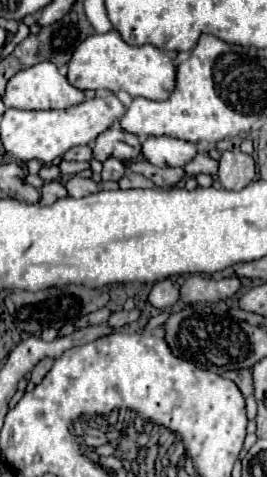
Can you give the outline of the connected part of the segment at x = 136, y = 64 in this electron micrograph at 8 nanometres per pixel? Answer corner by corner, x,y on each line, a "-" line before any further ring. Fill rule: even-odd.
116,30
106,34
88,36
72,54
68,62
68,82
78,90
126,90
130,96
142,96
148,100
164,100
172,94
176,86
176,64
172,54
158,50
150,44
130,46
126,44

